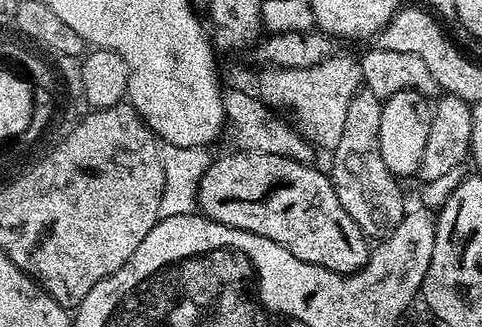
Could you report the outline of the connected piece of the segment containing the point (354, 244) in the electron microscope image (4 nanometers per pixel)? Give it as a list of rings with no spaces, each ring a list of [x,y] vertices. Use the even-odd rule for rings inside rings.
[[[257,151],[234,153],[227,154],[224,158],[216,157],[201,178],[197,206],[206,218],[212,218],[214,222],[229,228],[265,236],[265,240],[281,244],[285,252],[293,252],[297,260],[317,264],[329,272],[358,274],[364,269],[363,265],[368,265],[372,252],[369,239],[353,217],[342,208],[337,193],[331,186],[330,177],[324,171],[322,174],[321,171],[314,170],[314,165],[285,156],[265,155]]]

